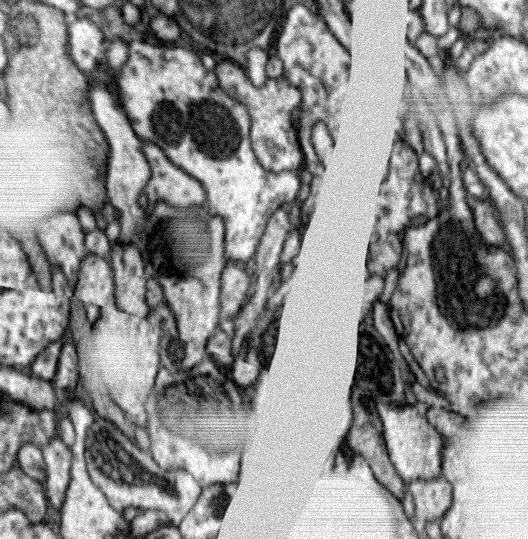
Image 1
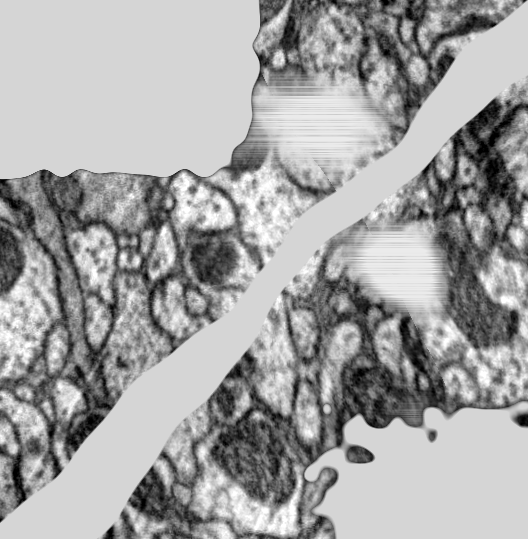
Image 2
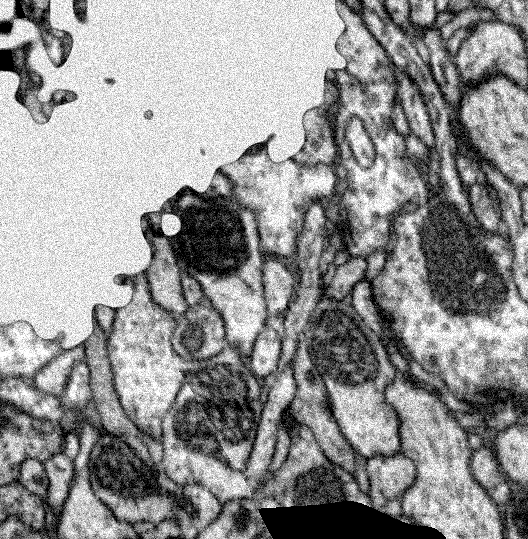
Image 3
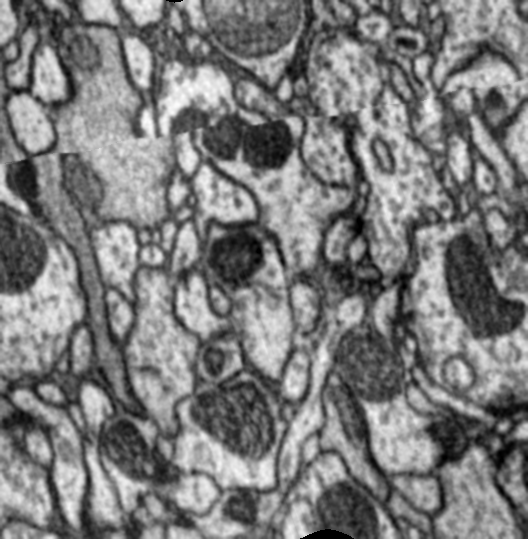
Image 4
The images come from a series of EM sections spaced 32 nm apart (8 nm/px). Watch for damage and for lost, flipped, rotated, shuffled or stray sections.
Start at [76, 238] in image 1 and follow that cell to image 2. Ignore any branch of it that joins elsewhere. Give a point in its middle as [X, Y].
[94, 249]

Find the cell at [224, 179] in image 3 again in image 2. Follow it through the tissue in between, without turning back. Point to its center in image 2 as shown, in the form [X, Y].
[202, 208]

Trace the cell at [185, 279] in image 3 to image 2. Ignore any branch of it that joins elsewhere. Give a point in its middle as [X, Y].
[197, 303]

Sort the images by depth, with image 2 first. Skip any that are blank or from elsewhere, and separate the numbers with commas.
2, 4, 1, 3

